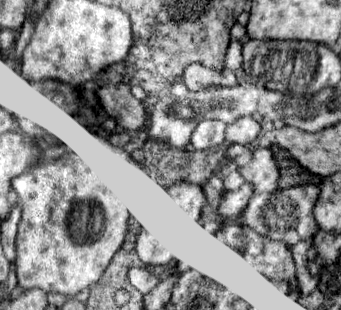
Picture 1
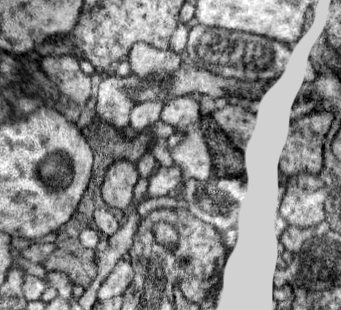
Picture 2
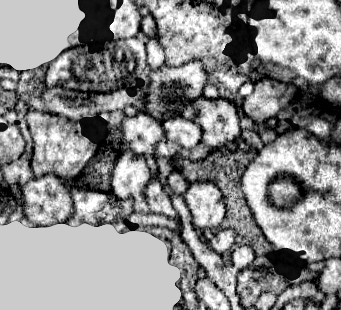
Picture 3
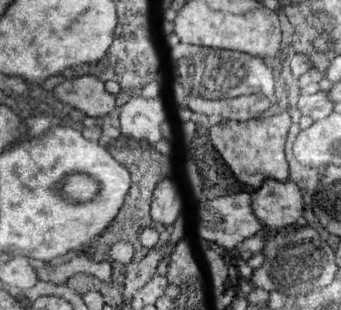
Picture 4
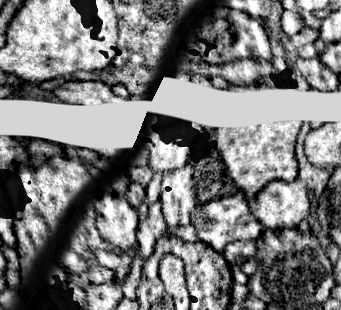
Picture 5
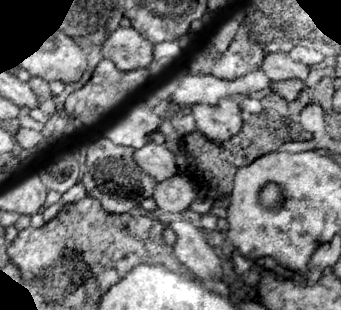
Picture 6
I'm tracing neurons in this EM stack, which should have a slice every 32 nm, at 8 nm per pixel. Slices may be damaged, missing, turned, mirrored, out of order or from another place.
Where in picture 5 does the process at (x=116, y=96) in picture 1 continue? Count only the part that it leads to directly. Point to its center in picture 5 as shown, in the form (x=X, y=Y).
(x=93, y=95)

